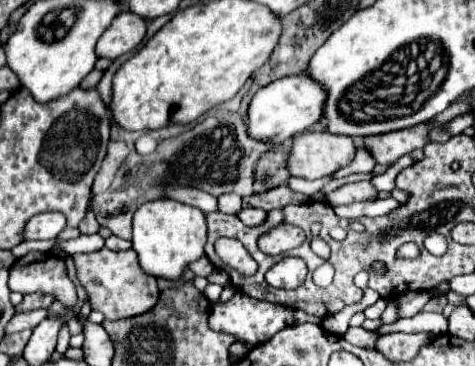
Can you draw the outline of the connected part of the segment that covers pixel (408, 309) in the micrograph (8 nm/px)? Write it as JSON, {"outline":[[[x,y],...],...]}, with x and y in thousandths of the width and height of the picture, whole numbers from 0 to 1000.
{"outline":[[[855,795],[834,811],[838,828],[838,866],[867,866],[884,852],[895,831],[907,817],[899,795]]]}

